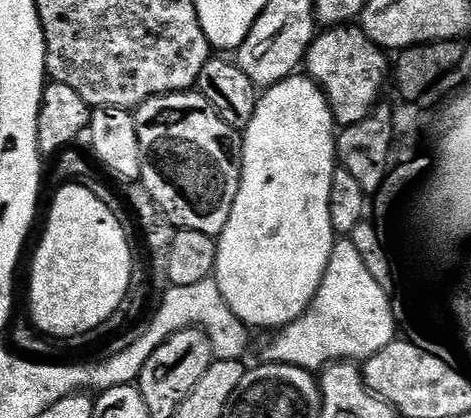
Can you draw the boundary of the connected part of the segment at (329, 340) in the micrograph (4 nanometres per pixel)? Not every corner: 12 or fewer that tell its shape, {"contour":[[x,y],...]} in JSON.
{"contour":[[335,241],[310,306],[266,362],[311,372],[395,341],[391,295]]}

